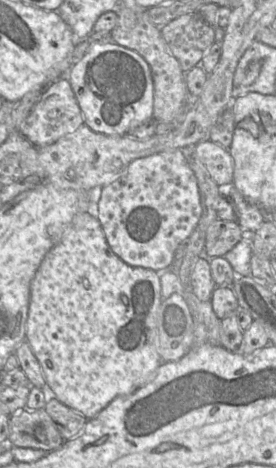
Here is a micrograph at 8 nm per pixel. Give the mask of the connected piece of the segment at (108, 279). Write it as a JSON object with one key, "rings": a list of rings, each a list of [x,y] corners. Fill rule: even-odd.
{"rings":[[[88,212],[76,215],[61,241],[42,259],[29,283],[26,341],[41,365],[49,396],[54,396],[89,420],[117,396],[129,395],[144,385],[162,362],[157,352],[157,313],[161,302],[161,281],[156,272],[123,262],[109,247],[98,218]]]}

